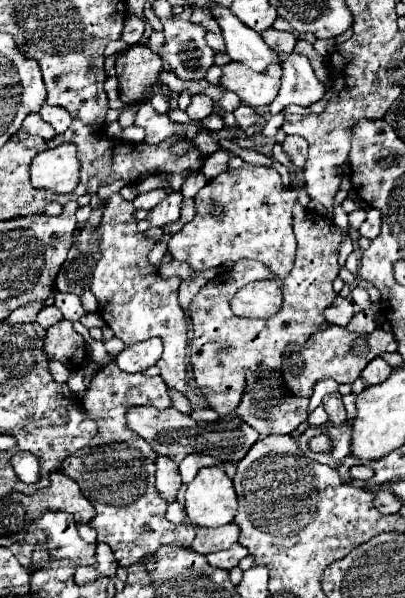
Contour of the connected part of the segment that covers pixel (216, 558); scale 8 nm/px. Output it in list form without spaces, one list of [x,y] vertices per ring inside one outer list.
[[[233,544],[231,548],[227,550],[219,550],[219,552],[213,552],[213,554],[207,554],[207,562],[215,568],[225,568],[225,570],[231,570],[233,566],[239,564],[241,558],[247,556],[247,548],[241,546],[241,544]]]

